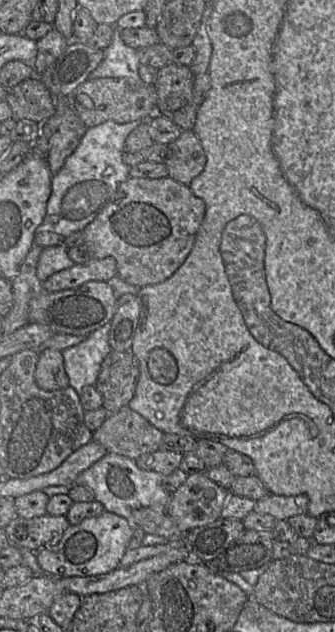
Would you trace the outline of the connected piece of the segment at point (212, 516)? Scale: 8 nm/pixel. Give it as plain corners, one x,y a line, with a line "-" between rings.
205,473
191,474
171,495
166,513
183,533
221,518
231,493

